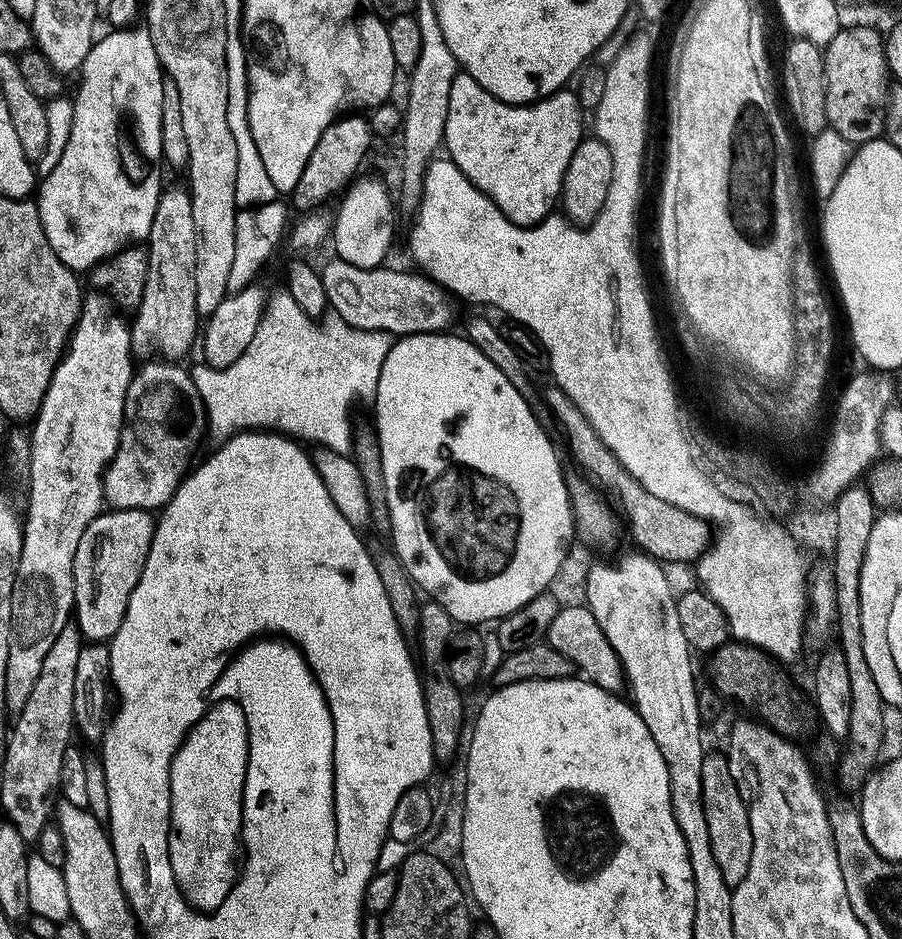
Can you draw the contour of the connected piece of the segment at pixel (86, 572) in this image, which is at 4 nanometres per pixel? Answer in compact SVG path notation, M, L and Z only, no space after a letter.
M108 510L82 534L78 558L74 558L76 604L74 623L85 641L103 645L122 630L128 603L142 576L146 558L156 533L157 517L152 512Z

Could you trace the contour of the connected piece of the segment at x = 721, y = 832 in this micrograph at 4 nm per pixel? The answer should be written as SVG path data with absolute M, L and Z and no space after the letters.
M705 755L702 766L702 798L706 806L706 822L710 825L707 847L712 850L711 863L718 870L722 870L726 886L735 890L738 886L742 886L742 882L746 882L746 874L750 874L750 862L754 858L754 830L750 826L750 814L738 790L738 782L734 782L734 774L730 774L727 755Z

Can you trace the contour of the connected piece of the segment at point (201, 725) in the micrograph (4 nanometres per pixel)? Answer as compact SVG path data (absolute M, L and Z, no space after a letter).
M223 700L212 707L203 715L205 716L197 725L191 727L189 734L179 751L176 752L175 760L171 766L171 828L172 832L168 837L170 846L171 869L174 870L175 880L184 892L188 903L197 911L216 912L226 902L236 881L239 880L240 865L242 862L243 830L244 830L244 794L246 786L246 774L249 770L249 722L246 720L246 712L240 703L233 700Z

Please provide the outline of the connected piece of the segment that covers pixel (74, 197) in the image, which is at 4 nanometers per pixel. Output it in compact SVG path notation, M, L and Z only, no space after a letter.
M129 26L123 30L109 31L109 36L101 35L96 43L92 45L90 54L86 58L82 69L84 81L80 84L80 93L74 96L76 109L74 110L74 130L70 133L70 142L66 146L66 154L62 154L62 162L54 166L54 174L43 177L38 188L38 207L42 226L46 230L46 238L50 238L50 246L54 246L54 254L62 258L62 262L77 274L91 273L106 260L124 251L126 248L139 245L147 241L150 230L154 226L154 214L158 214L158 202L160 195L166 187L164 181L164 168L166 161L162 150L162 102L164 101L164 81L166 73L160 64L158 50L154 50L154 42L150 38L147 27Z

